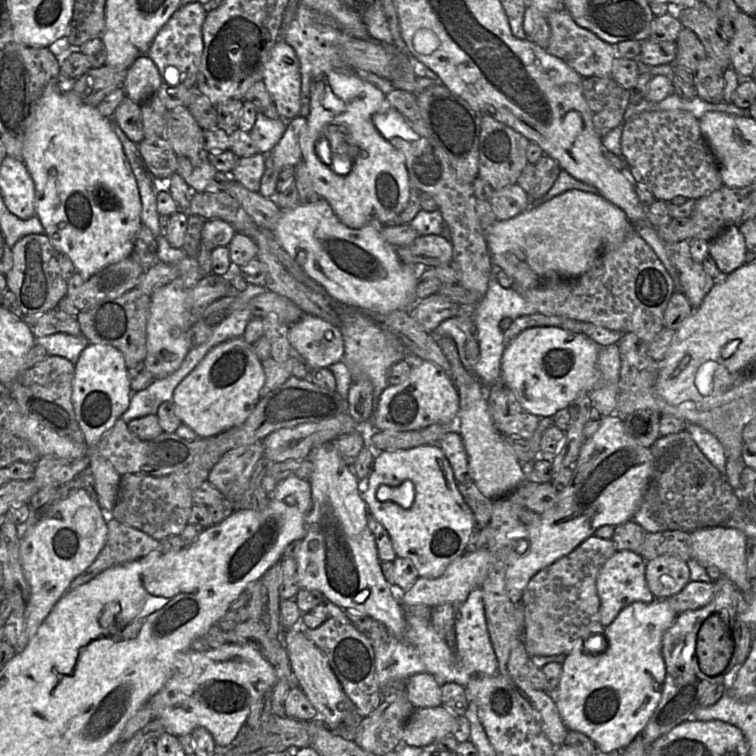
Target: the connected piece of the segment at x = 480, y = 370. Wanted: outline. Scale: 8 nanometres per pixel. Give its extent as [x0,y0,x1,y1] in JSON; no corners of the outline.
[430,266,537,389]

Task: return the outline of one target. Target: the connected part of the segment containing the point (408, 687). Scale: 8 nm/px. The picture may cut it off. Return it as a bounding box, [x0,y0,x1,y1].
[404,673,442,708]

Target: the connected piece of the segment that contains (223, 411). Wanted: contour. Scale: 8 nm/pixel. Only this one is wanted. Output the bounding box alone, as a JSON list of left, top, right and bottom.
[172,337,264,439]

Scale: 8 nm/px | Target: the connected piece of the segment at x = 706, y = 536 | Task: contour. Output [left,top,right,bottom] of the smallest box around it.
[690,527,752,597]

